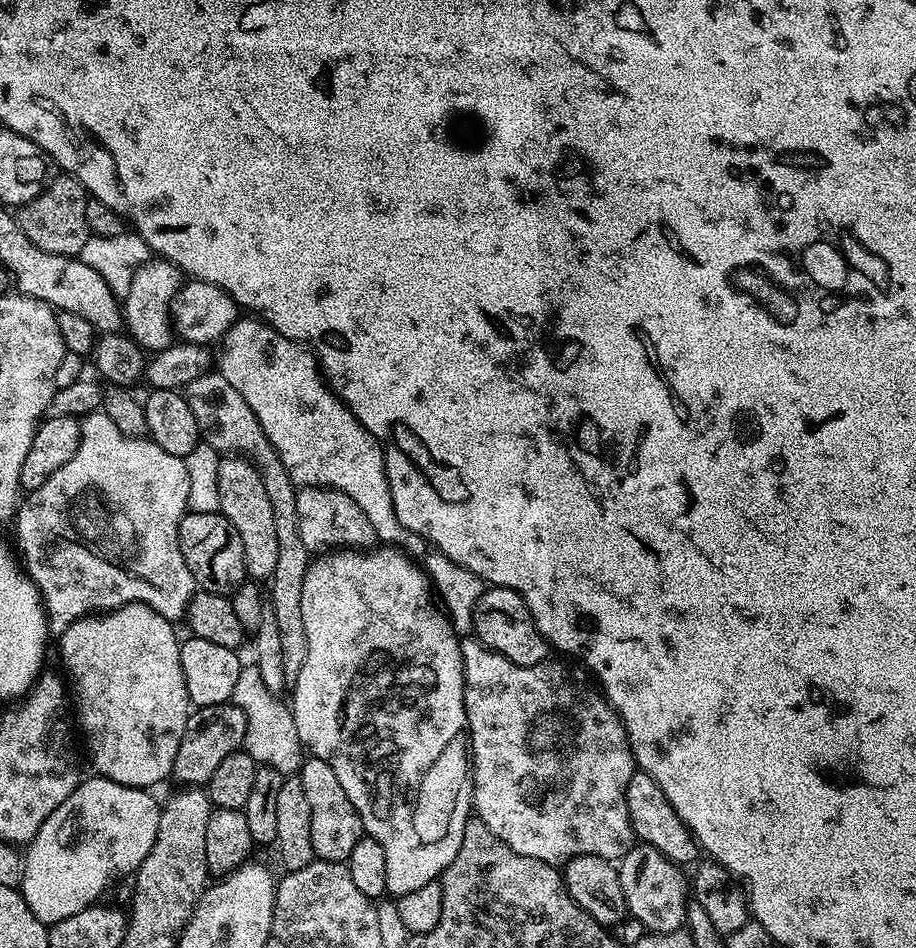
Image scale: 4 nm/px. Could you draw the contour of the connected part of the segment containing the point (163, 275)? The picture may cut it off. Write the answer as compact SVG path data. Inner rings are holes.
M149 258L133 274L128 296L122 300L122 320L127 335L149 353L155 354L174 343L172 300L182 285L182 273L163 258Z

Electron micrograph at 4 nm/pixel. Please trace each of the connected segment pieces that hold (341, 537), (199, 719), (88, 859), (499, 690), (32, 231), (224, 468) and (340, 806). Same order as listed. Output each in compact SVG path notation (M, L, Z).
M319 486L301 487L296 494L296 510L298 534L310 550L362 550L377 543L374 526L362 514L358 502L344 492Z
M229 702L218 706L196 708L186 722L186 730L182 734L182 742L178 746L178 754L174 754L171 779L177 780L180 786L207 785L210 774L218 770L222 758L237 751L244 740L245 718L242 710Z
M99 774L81 779L70 798L42 822L22 856L18 890L46 926L97 903L112 876L135 873L158 834L161 805L151 791L127 788Z
M475 638L461 639L460 653L464 664L464 709L468 719L466 730L470 735L470 775L475 815L479 816L482 822L486 822L486 826L490 826L492 833L502 838L502 842L506 842L510 850L526 854L526 858L538 858L542 862L557 866L573 860L576 856L597 856L613 862L623 858L634 843L632 823L626 810L626 786L630 786L634 761L628 735L615 708L595 687L592 689L582 677L575 676L566 665L559 664L555 658L549 658L543 664L534 666L518 666L510 662L510 658L498 654Z
M60 174L57 177L57 180L49 179L45 183L44 189L30 202L19 205L18 211L15 213L16 222L22 230L22 234L26 234L26 238L30 238L30 242L34 242L34 246L38 246L38 250L50 254L79 257L80 251L90 237L90 229L86 222L86 206L90 197L84 187L77 182L76 177L67 174Z
M228 454L217 466L218 498L224 517L231 522L234 530L238 530L238 538L242 538L244 551L244 571L253 581L267 581L274 570L274 562L278 562L278 530L274 530L274 510L270 507L270 498L266 494L266 486L262 486L262 478L256 465L251 460L239 455Z
M309 755L301 764L298 779L310 806L310 842L314 842L316 859L347 861L350 850L358 846L365 830L358 810L354 810L350 798L346 798L346 790L342 790L342 782L338 782L334 770L326 762L314 755Z

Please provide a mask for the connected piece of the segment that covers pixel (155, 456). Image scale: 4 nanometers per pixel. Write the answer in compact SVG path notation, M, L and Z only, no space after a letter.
M103 410L80 420L80 441L74 458L66 466L58 466L38 490L27 493L19 501L14 517L23 567L40 591L53 633L65 632L82 616L124 604L145 604L168 620L181 619L197 591L196 579L182 558L176 538L180 519L189 511L189 489L183 456L166 454L150 438L122 434Z

